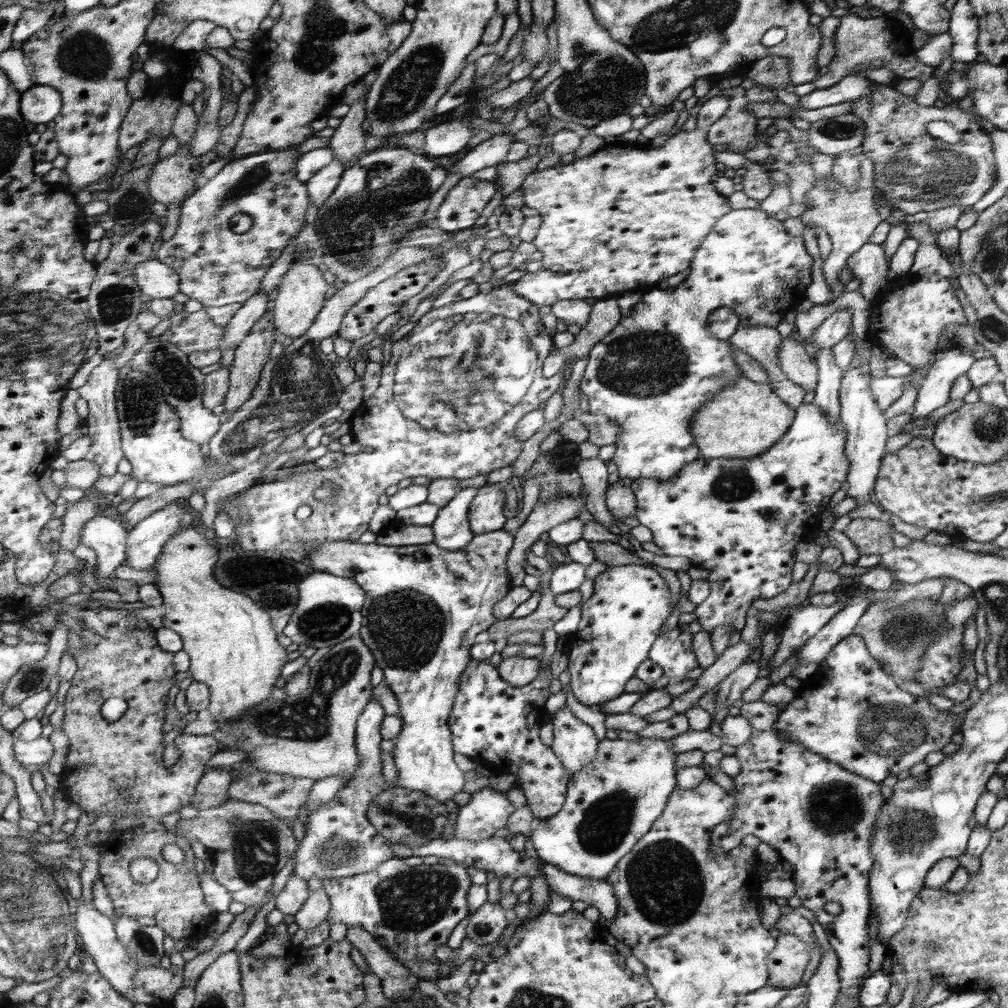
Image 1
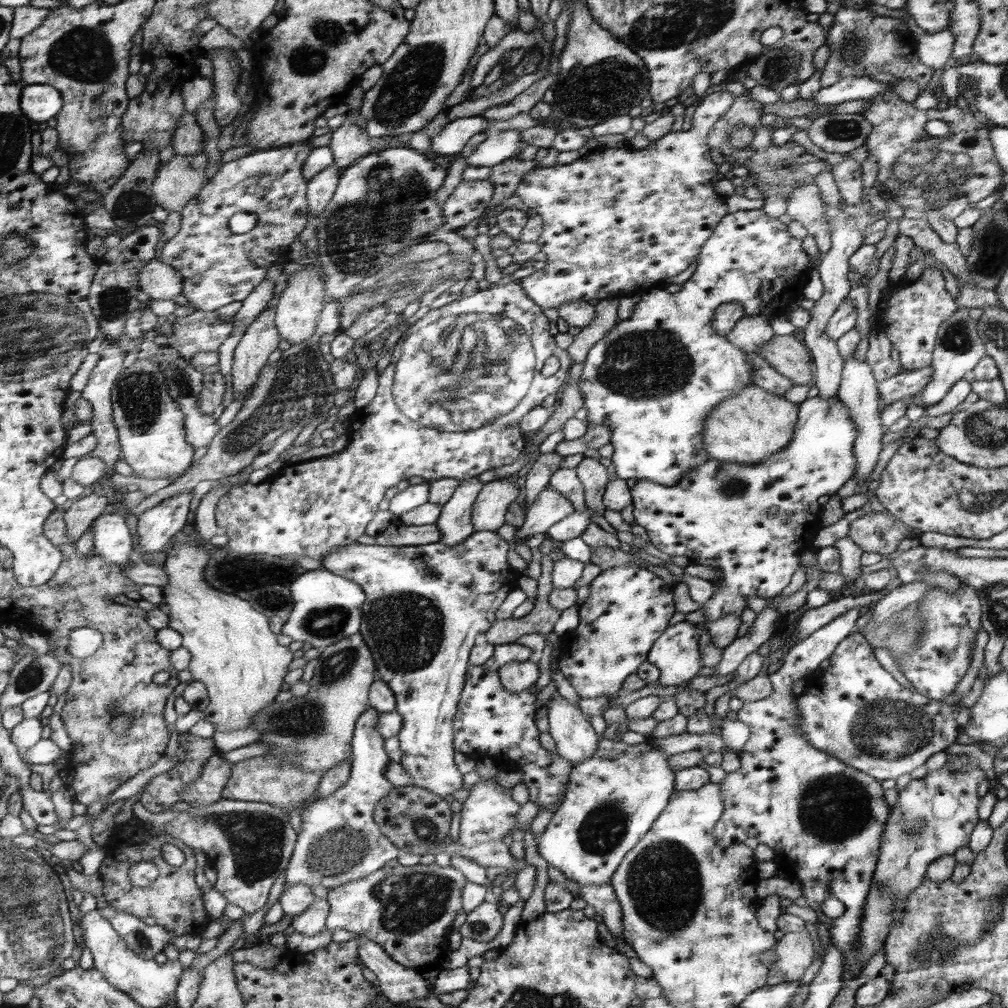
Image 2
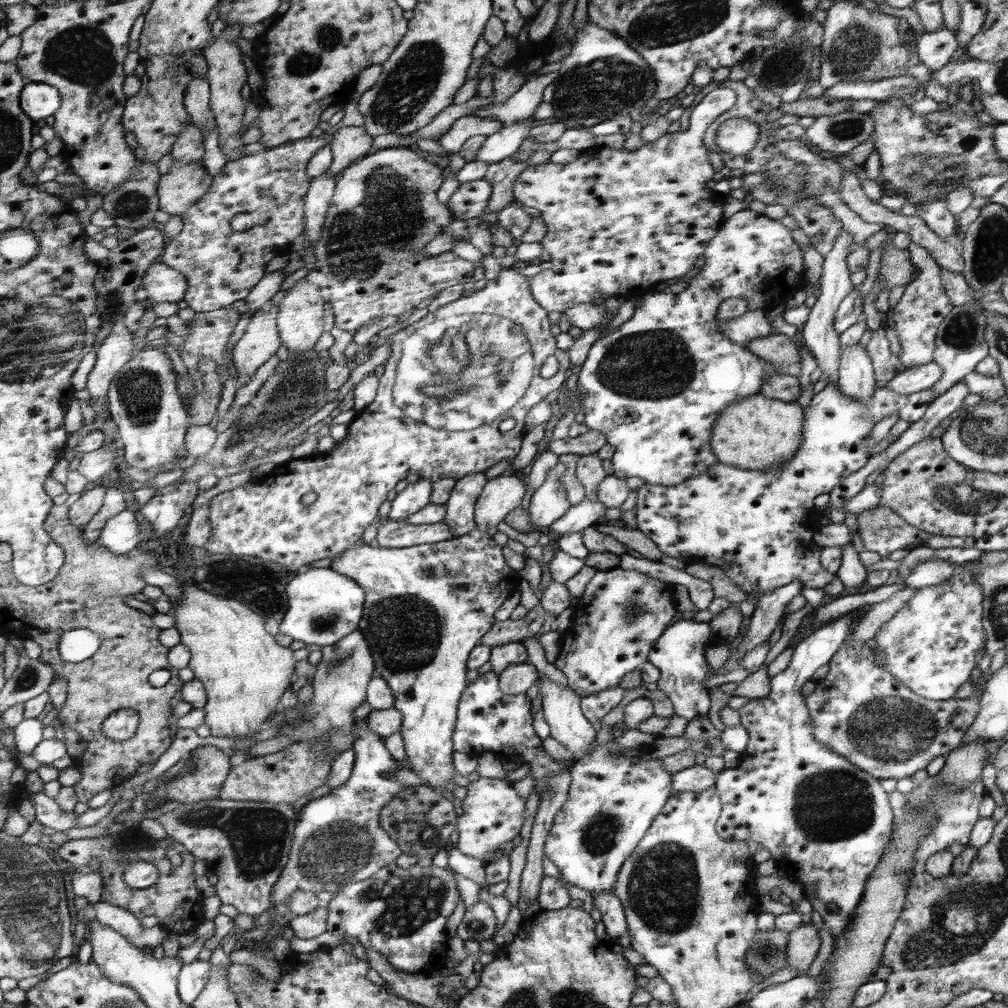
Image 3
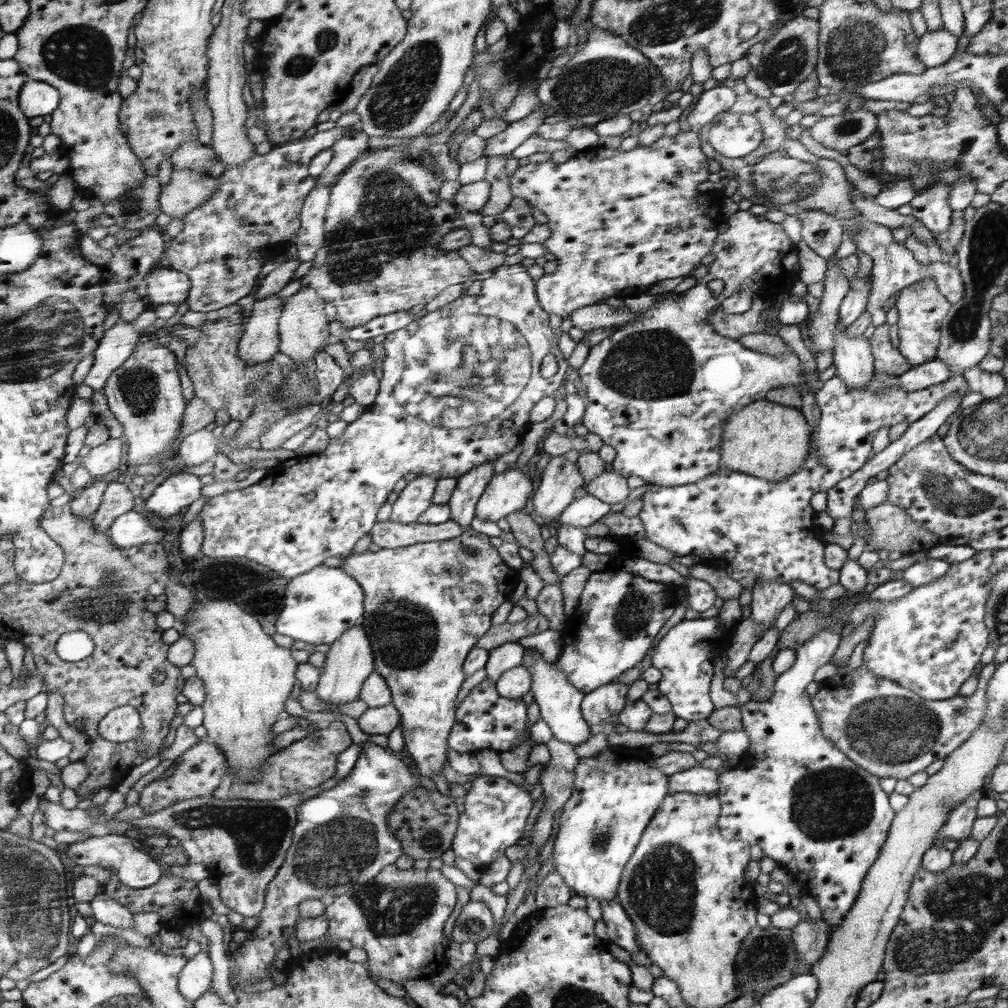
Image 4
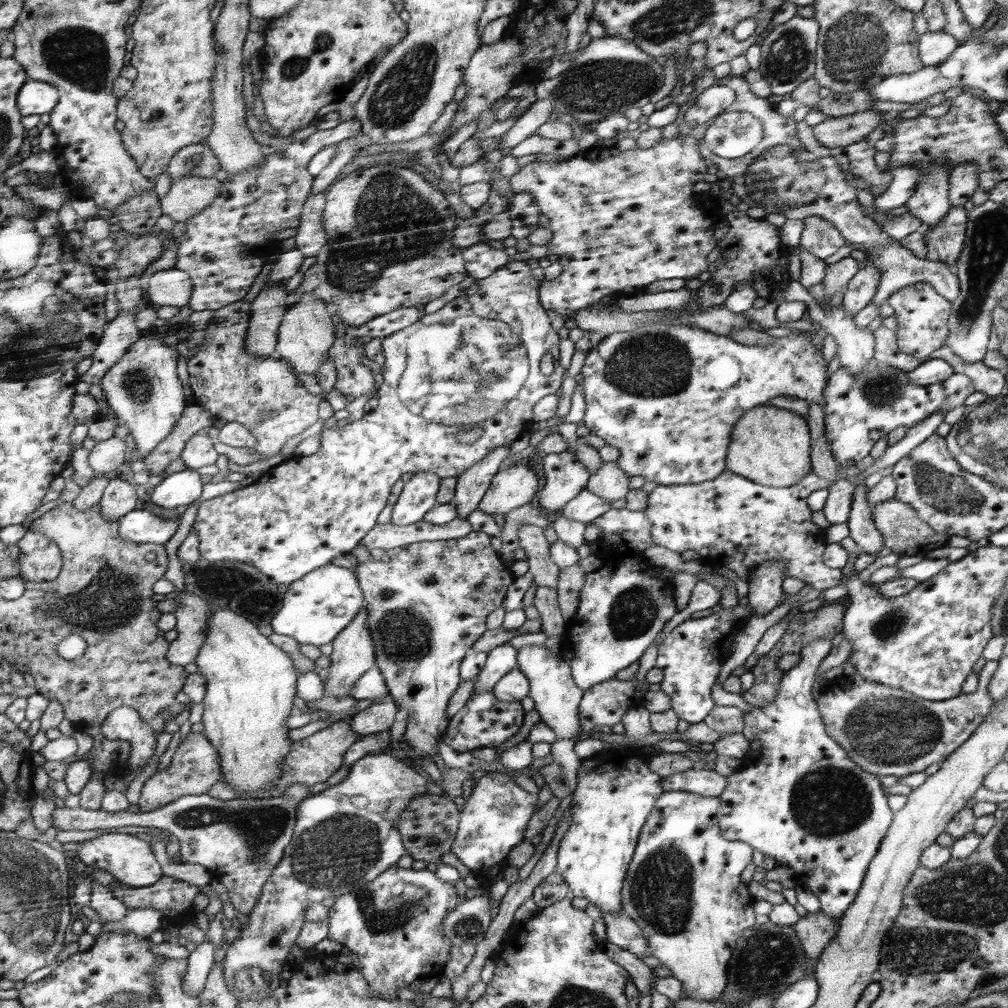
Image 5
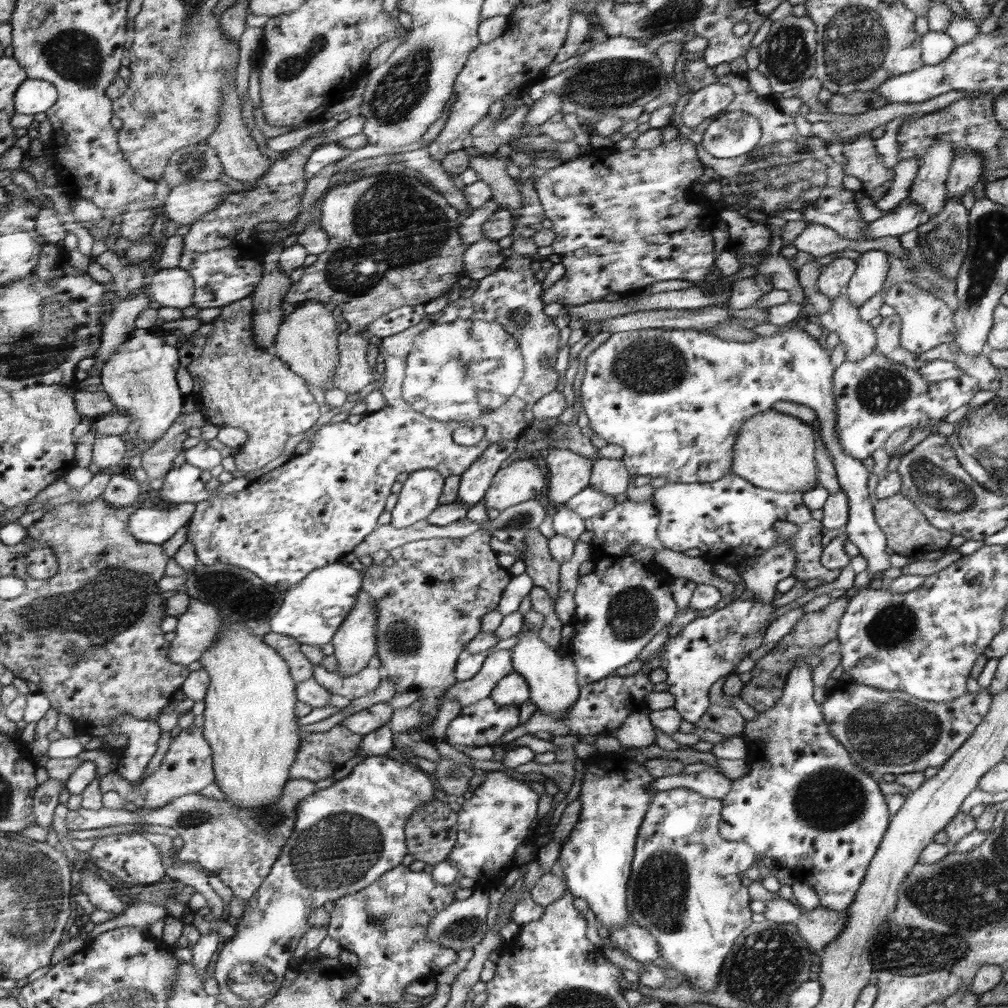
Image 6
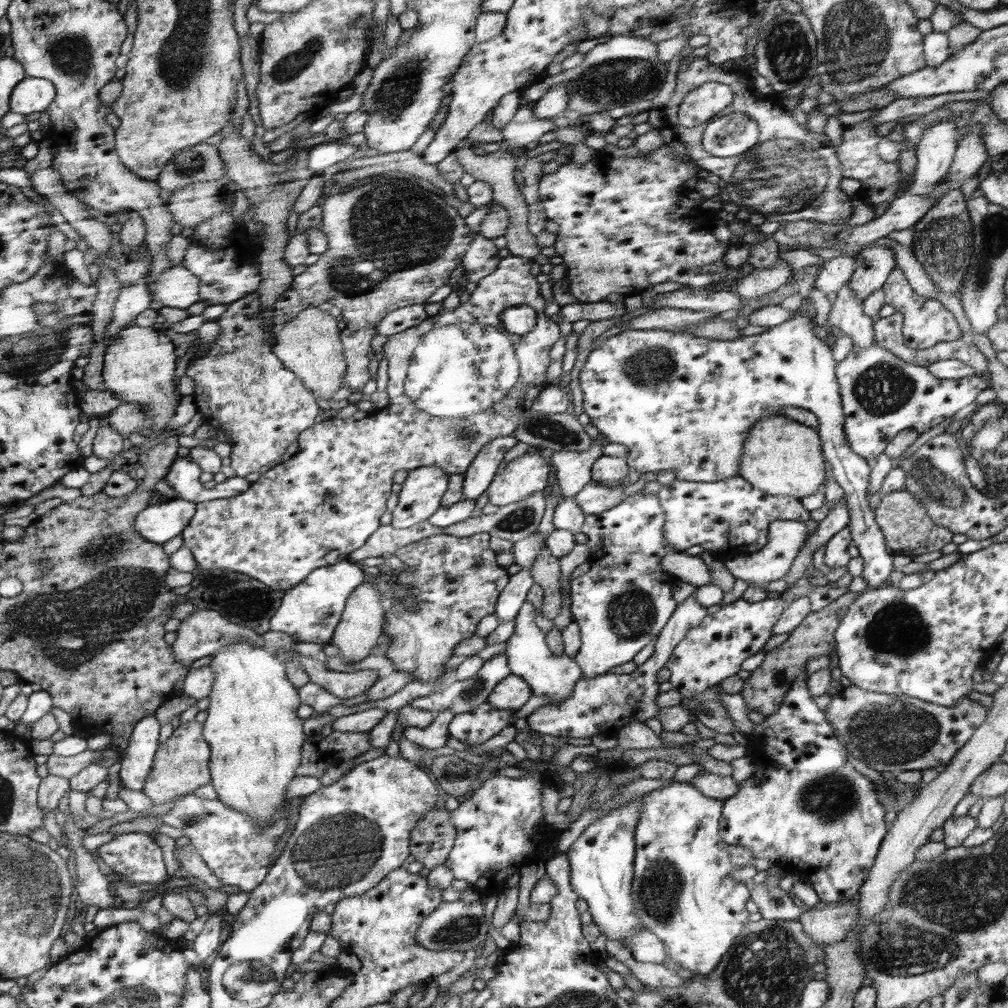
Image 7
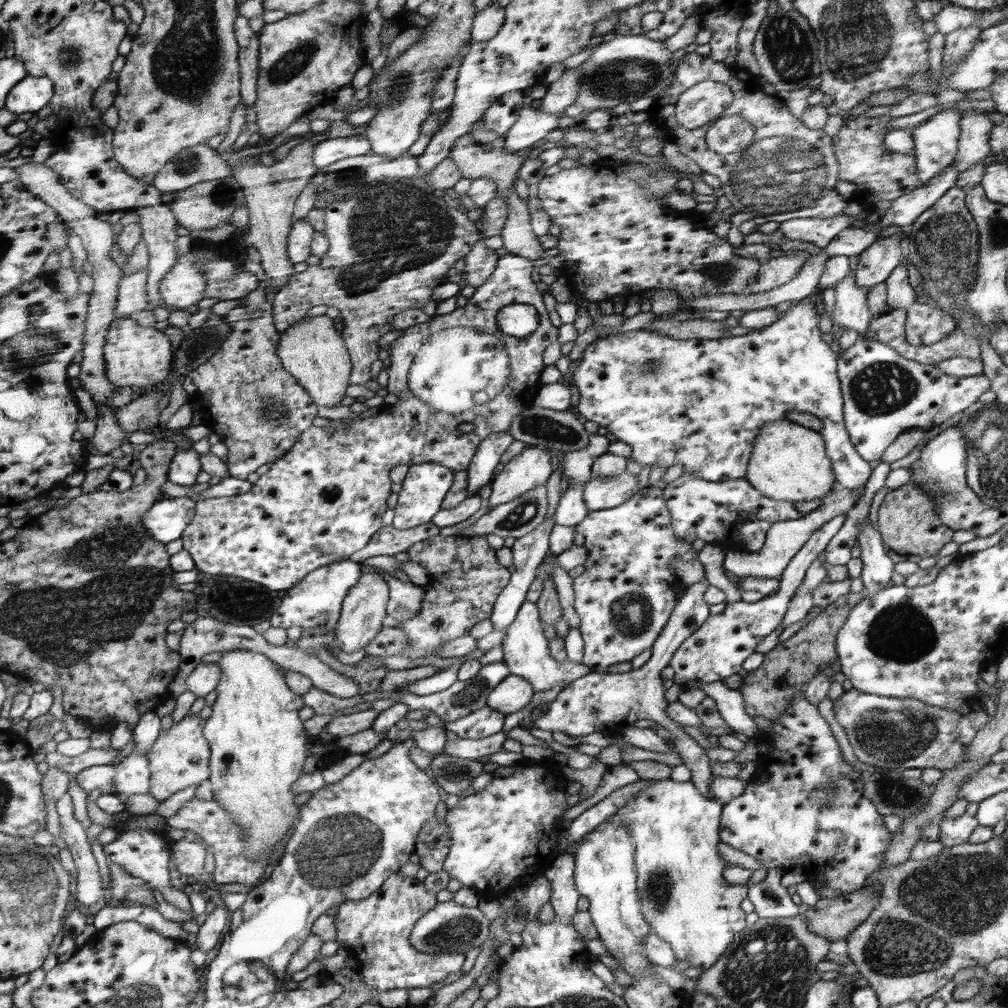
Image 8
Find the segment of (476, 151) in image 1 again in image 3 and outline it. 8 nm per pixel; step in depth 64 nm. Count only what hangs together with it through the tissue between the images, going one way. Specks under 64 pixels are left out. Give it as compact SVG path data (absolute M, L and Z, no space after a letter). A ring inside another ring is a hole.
M528 121L505 124L498 132L486 137L475 159L492 164L515 157L515 152L530 134L531 127Z

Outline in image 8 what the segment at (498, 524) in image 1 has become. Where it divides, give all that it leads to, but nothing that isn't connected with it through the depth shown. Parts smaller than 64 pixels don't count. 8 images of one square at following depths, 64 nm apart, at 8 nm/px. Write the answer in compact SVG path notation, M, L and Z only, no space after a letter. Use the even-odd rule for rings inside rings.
M527 445L504 465L491 482L492 493L488 498L489 508L518 499L532 488L544 487L552 474L552 459L547 450L536 445Z

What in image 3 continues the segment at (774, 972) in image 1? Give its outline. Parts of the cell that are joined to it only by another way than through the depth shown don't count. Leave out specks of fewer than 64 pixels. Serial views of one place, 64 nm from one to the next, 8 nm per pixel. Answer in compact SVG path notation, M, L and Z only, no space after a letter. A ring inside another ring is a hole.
M804 922L788 935L787 967L806 975L820 950L820 936L813 923Z

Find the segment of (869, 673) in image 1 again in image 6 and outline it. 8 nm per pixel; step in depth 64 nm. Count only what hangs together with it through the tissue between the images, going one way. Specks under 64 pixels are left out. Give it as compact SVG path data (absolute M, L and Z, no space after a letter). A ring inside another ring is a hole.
M991 658L982 668L979 679L982 686L981 692L966 694L947 704L916 699L903 691L890 692L872 689L856 682L840 682L828 690L826 700L822 705L823 716L830 726L831 733L851 754L851 759L855 764L859 764L868 772L878 773L881 776L886 773L897 775L923 772L930 767L940 768L951 759L958 748L966 743L989 712L992 695L988 692L988 686L993 680L998 663L999 658Z

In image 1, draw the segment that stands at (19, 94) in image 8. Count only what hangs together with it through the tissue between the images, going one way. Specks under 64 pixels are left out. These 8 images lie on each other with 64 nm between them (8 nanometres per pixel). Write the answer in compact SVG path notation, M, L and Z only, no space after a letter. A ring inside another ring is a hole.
M32 85L21 96L19 108L23 111L23 117L33 126L54 120L62 106L60 93L48 85Z

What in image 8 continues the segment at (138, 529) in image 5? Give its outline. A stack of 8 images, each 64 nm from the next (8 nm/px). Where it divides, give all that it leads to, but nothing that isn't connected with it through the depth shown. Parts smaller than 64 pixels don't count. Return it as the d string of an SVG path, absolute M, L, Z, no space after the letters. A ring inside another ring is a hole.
M166 496L156 501L142 516L143 525L157 541L172 542L182 538L195 515L195 500L186 496Z

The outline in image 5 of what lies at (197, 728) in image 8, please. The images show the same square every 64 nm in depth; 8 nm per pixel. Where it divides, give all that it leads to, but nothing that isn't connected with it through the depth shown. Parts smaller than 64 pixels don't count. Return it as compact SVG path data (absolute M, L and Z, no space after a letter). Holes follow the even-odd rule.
M190 732L185 737L176 748L170 766L162 772L154 773L143 784L137 803L142 812L152 812L183 796L207 793L221 779L220 758L216 748L200 732Z

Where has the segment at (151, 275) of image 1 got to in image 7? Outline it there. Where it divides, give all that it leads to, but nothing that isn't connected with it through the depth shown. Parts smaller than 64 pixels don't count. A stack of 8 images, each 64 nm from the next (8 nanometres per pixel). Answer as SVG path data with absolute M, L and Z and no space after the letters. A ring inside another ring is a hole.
M183 265L168 269L152 285L154 298L166 307L187 309L200 300L200 280Z

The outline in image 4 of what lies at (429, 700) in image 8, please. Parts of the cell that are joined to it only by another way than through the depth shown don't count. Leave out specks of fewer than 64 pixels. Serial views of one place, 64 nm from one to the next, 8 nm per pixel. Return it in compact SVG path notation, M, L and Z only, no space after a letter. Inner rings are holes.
M517 642L506 643L489 651L489 659L485 664L486 677L490 681L498 681L500 676L511 668L520 666L526 648Z

